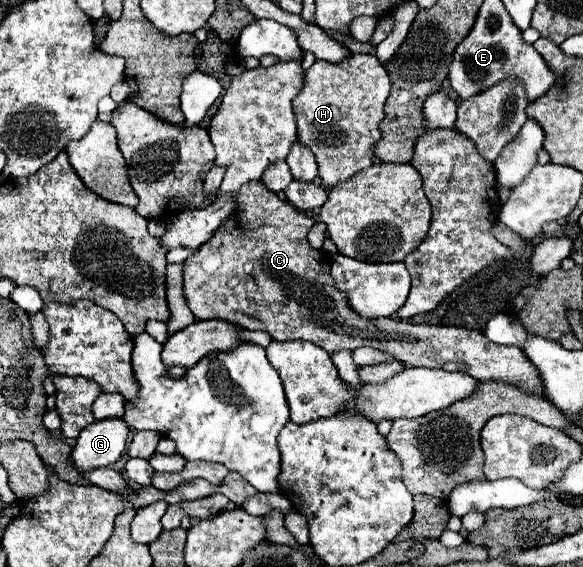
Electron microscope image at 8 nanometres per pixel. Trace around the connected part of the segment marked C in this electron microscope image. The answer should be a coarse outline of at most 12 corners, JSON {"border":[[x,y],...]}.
{"border":[[261,180],[183,262],[197,320],[541,392],[517,346],[365,320]]}

